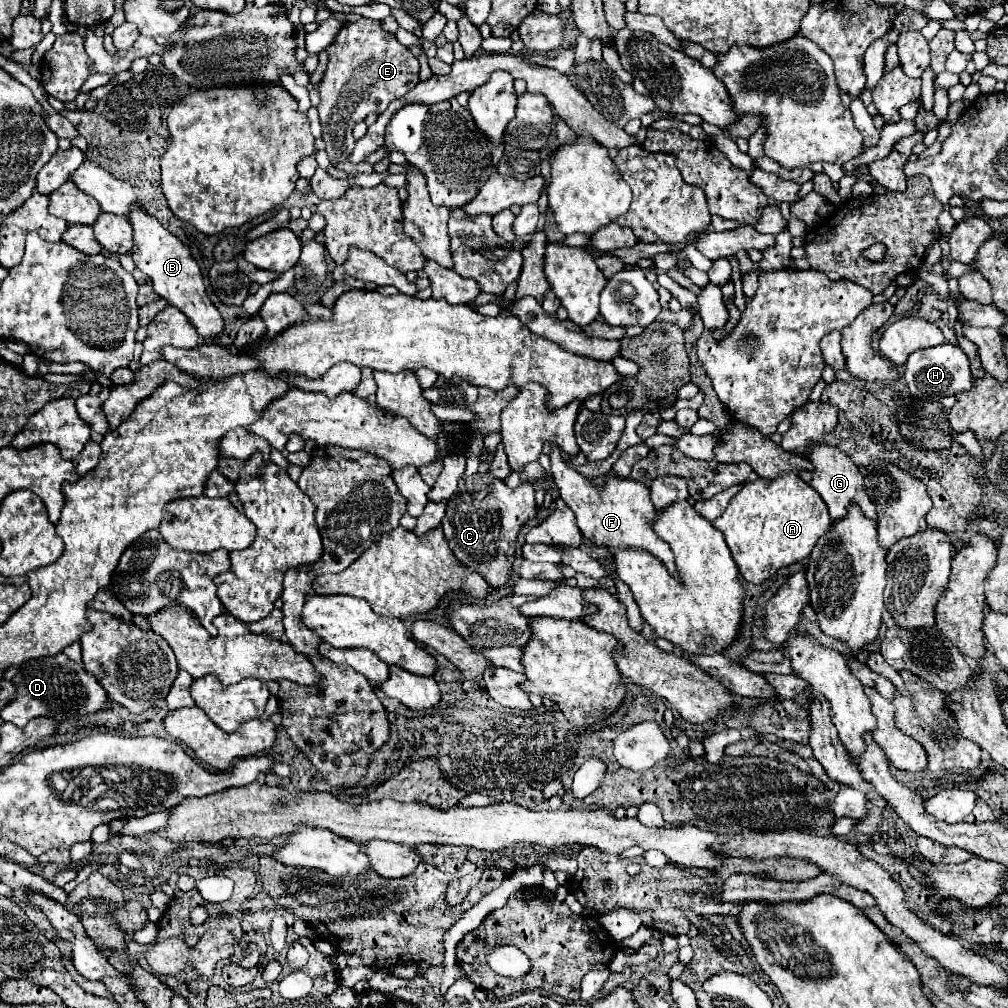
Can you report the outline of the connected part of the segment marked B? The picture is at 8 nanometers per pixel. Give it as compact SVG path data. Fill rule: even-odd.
M131 210L129 222L133 226L133 242L135 242L133 260L135 260L137 268L151 278L153 290L161 298L165 298L171 306L179 308L189 318L189 322L197 328L199 336L205 338L207 344L213 344L215 338L219 338L225 330L223 316L209 300L209 296L205 292L201 270L199 270L197 262L193 260L191 252L187 250L187 246L183 246L183 242L179 242L169 230L165 230L145 210Z

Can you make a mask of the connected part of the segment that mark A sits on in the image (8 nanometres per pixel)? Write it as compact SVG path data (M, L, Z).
M791 472L775 480L759 478L753 484L745 484L713 526L723 534L743 580L761 584L779 568L805 560L817 540L831 528L831 520L819 494Z

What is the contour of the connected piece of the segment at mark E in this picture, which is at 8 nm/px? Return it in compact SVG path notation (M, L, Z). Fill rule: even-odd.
M369 18L343 24L335 42L327 48L327 54L329 64L319 86L321 104L317 110L323 128L321 138L327 144L325 152L335 166L337 162L345 162L349 158L355 146L351 130L357 122L365 120L371 112L385 112L393 100L403 98L419 84L419 62L403 44L395 40L395 36L385 34L377 20Z

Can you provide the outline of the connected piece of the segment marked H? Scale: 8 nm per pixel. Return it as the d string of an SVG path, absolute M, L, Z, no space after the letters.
M941 344L925 350L917 350L909 356L905 364L905 382L913 398L917 400L941 400L943 396L955 396L957 392L971 390L973 378L971 378L971 362L967 354L955 346L955 344Z

